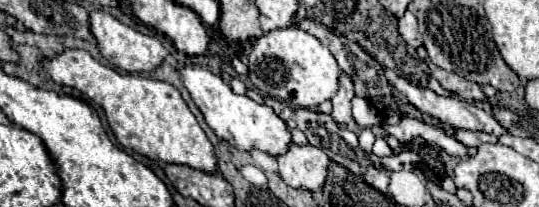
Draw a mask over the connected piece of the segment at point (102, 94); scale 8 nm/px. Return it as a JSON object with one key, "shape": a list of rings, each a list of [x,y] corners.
{"shape":[[[65,50],[53,60],[45,60],[43,68],[53,82],[71,86],[97,102],[117,136],[117,140],[149,160],[161,160],[169,164],[185,164],[201,172],[215,172],[217,156],[215,148],[199,126],[197,118],[181,98],[179,90],[167,82],[143,78],[137,74],[119,74],[113,68],[103,66],[85,50]]]}

